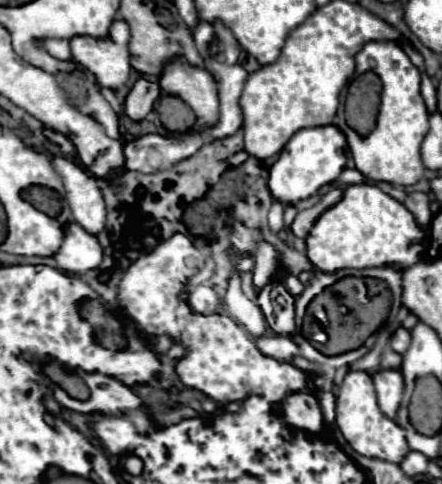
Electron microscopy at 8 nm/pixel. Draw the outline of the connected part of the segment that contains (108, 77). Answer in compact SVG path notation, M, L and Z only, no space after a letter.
M114 21L110 27L110 35L104 39L94 39L94 37L72 37L70 39L70 53L72 59L82 65L88 73L92 73L98 81L100 87L108 89L120 89L126 85L130 77L130 53L128 53L128 41L130 41L130 31L124 21Z

